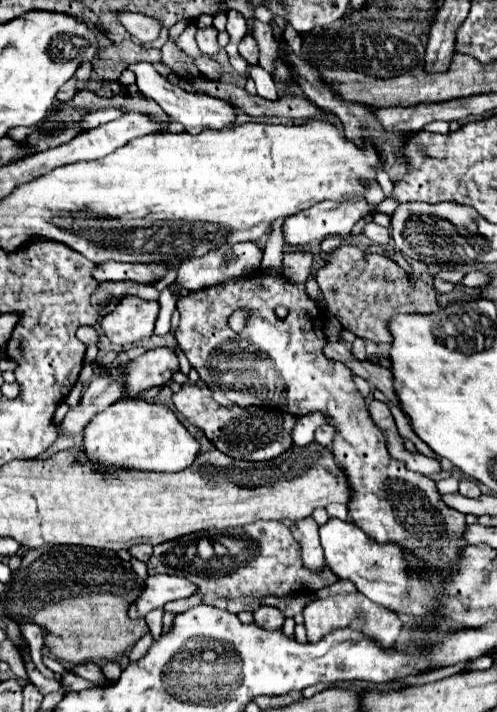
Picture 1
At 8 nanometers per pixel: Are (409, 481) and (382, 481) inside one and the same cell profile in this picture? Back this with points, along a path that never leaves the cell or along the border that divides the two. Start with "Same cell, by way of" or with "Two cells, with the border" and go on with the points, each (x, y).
Same cell, by way of (398, 486)

